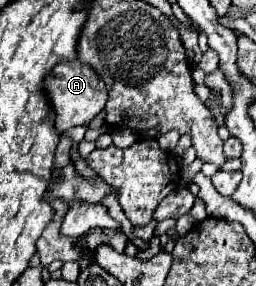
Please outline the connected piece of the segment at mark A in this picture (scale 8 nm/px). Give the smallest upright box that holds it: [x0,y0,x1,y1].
[43,61,107,133]

